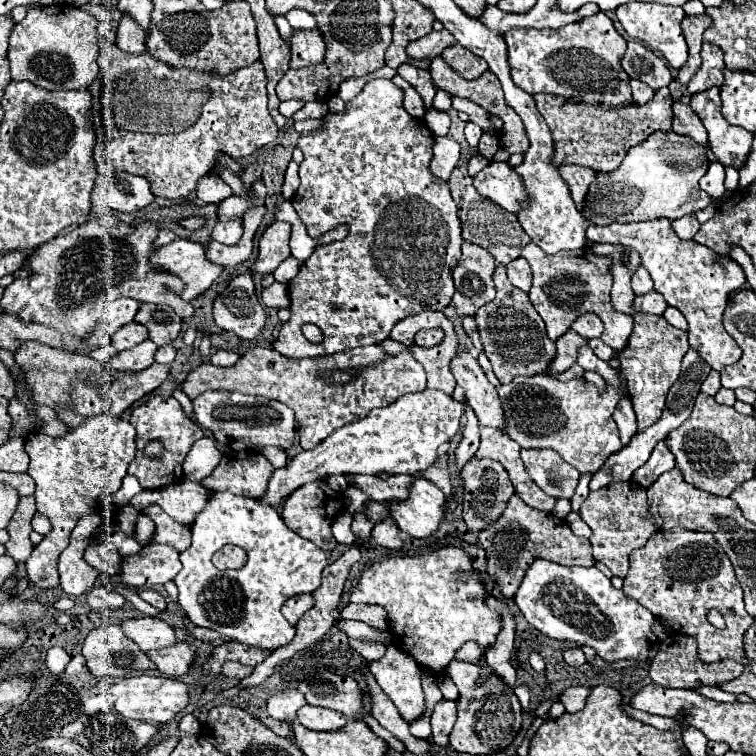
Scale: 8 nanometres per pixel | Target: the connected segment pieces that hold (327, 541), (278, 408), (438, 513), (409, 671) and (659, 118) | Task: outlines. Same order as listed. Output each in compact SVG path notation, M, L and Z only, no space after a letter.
M316 480L310 484L300 486L298 490L294 490L286 502L282 504L282 520L286 522L286 526L296 532L298 536L302 536L304 540L314 542L316 546L320 546L322 550L332 550L336 546L336 540L332 536L330 524L334 520L334 516L344 508L344 496L336 494L326 480Z
M210 390L192 400L196 422L202 428L208 428L214 438L234 450L252 450L258 446L278 446L288 450L294 444L294 410L278 400L266 396L252 396L226 390Z
M416 478L406 500L388 500L390 518L412 538L430 536L444 518L444 494L426 478Z
M390 644L386 654L380 660L370 662L368 668L406 722L416 722L424 716L426 704L420 684L420 668L408 654Z
M659 90L646 104L626 104L626 106L590 106L580 102L568 102L566 98L552 96L552 94L534 94L538 104L538 112L546 120L552 140L554 140L554 154L552 164L578 164L590 168L594 172L612 172L616 170L626 152L632 146L642 144L652 132L670 130L672 126L672 96L670 92L662 94Z

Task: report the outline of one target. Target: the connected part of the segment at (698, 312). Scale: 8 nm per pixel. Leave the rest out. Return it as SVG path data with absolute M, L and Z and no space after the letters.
M666 218L630 224L614 222L610 226L590 224L586 236L594 242L612 242L622 244L624 248L634 248L642 256L642 266L648 268L654 280L654 290L664 296L668 306L678 308L686 316L690 324L690 346L698 350L714 370L722 370L726 364L734 364L742 356L740 346L722 326L722 316L730 294L746 284L746 274L740 264L732 258L720 258L714 250L708 250L692 240L680 240Z

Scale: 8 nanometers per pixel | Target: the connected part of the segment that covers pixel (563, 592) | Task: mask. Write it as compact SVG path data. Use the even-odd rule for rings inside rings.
M544 560L534 562L526 572L514 602L528 624L550 638L592 646L608 662L624 658L638 660L640 664L634 672L636 680L642 680L648 674L650 662L660 646L660 640L652 634L654 616L640 602L628 598L622 590L616 590L596 566L570 568Z

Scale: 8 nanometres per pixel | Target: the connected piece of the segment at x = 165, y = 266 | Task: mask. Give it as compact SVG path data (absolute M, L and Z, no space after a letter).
M176 238L174 242L156 248L150 254L152 266L178 276L184 282L184 290L180 292L180 298L190 302L202 292L206 292L212 282L222 274L222 268L208 262L204 256L204 248L200 244L194 244L190 240Z

